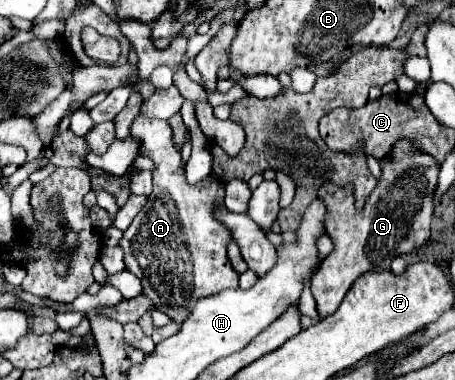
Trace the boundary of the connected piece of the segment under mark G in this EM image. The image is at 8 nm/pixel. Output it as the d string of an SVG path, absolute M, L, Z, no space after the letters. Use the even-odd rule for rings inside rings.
M401 138L395 142L391 154L381 160L381 176L361 210L355 208L353 184L339 188L337 184L327 182L319 188L317 194L323 196L327 208L331 208L327 234L333 240L333 252L323 260L323 268L311 278L311 292L317 300L321 318L339 308L343 296L363 272L385 272L395 256L415 252L429 240L437 176L439 162L433 156L419 152L409 138Z

